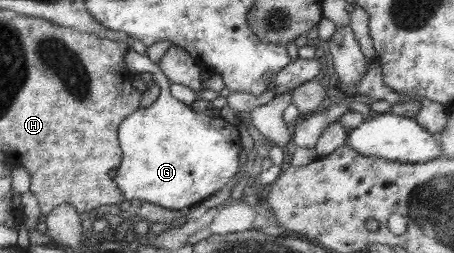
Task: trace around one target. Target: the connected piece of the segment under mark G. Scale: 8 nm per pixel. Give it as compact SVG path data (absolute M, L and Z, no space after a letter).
M128 49L128 69L138 75L149 72L159 87L159 96L149 107L124 117L118 127L122 160L116 168L114 182L121 198L124 201L138 199L164 209L179 210L190 209L218 193L238 171L241 145L236 129L224 119L194 113L190 107L170 96L168 78L146 55Z

